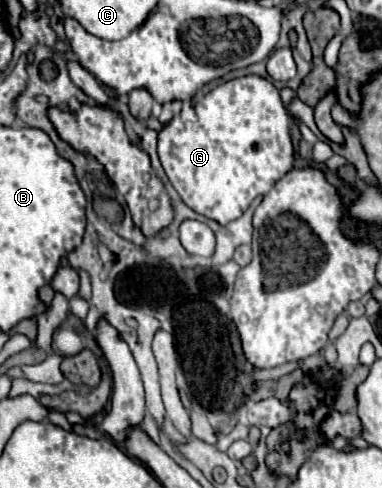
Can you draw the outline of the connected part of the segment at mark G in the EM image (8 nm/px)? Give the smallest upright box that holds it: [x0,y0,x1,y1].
[157,74,295,224]

